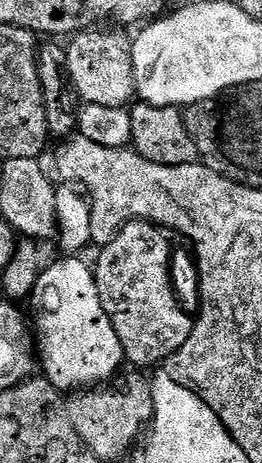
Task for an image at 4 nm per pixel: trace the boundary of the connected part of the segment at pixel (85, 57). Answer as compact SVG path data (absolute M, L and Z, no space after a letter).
M89 27L71 34L68 43L64 54L68 64L66 77L77 98L102 107L122 109L131 106L136 97L132 41L120 33L107 33L104 27Z

